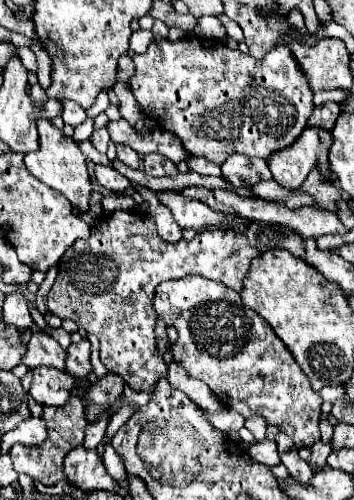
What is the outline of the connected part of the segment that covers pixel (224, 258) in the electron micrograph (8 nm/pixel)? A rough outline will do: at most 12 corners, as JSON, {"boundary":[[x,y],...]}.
{"boundary":[[116,210],[60,260],[46,304],[132,390],[168,372],[152,298],[196,274],[240,292],[260,252],[208,228],[170,244]]}

